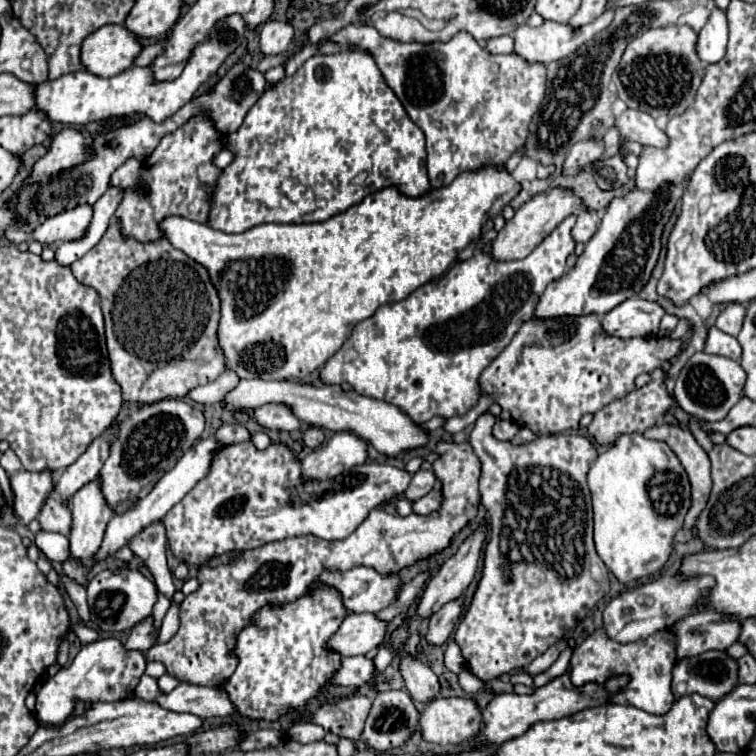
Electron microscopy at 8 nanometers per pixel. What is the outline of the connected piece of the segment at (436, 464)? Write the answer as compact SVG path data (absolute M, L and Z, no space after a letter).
M440 439L434 453L438 459L432 461L432 471L436 479L442 481L442 505L438 511L430 515L412 513L408 517L398 517L388 515L384 509L372 509L366 521L342 541L324 541L314 535L288 537L244 551L232 565L198 569L200 589L182 601L178 633L168 643L150 647L150 651L146 651L146 661L164 663L168 675L178 681L218 687L222 681L228 681L238 667L234 645L238 633L254 621L254 613L266 605L278 607L296 601L306 593L324 567L344 571L356 565L366 565L382 575L398 575L414 563L430 559L450 547L454 535L478 515L478 479L482 463L470 443L448 443Z

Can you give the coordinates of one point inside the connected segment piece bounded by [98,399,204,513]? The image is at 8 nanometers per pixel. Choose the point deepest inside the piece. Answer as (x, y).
(140, 453)

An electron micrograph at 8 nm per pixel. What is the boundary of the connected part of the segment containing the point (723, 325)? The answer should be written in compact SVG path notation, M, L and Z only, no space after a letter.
M728 303L726 309L718 315L716 327L728 335L738 335L742 329L744 319L744 307L740 303Z

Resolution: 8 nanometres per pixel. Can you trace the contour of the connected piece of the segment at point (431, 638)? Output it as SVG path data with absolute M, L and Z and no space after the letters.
M462 599L446 603L438 613L430 617L428 633L426 633L426 643L428 645L442 645L450 637L458 617L462 613Z

